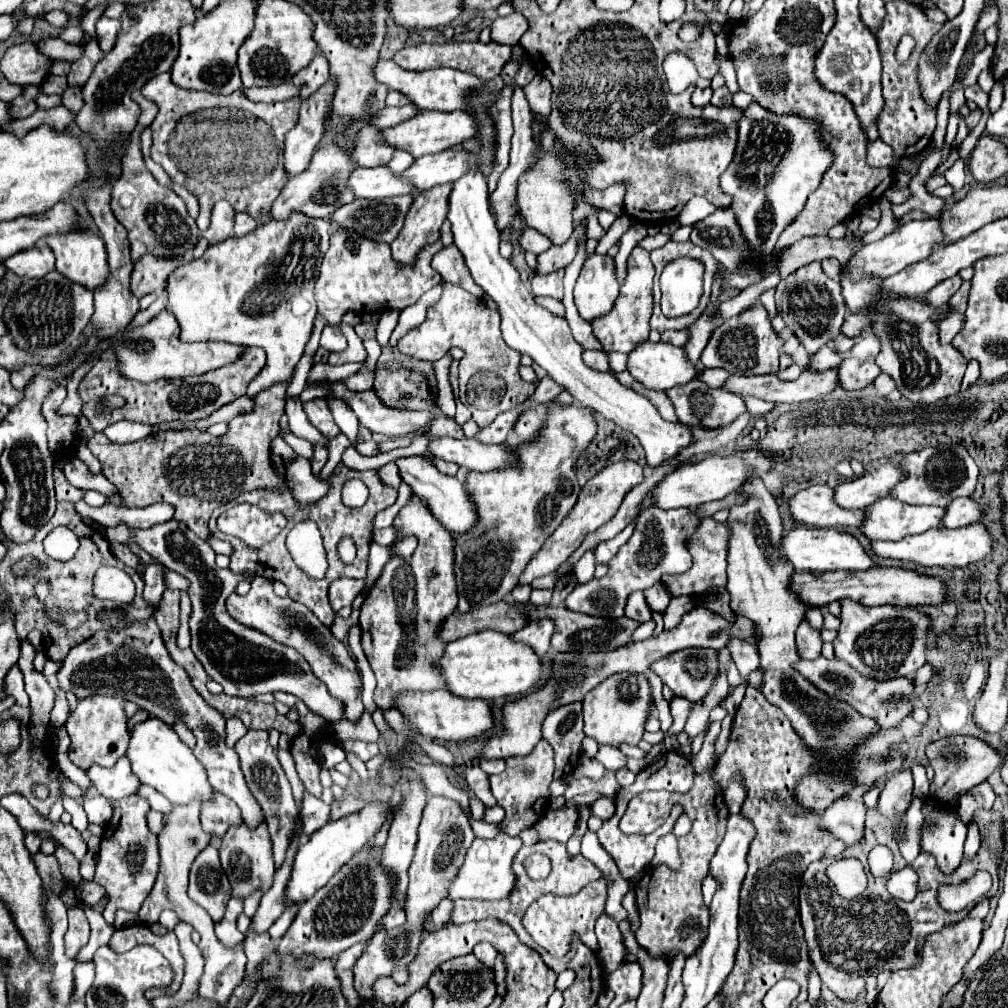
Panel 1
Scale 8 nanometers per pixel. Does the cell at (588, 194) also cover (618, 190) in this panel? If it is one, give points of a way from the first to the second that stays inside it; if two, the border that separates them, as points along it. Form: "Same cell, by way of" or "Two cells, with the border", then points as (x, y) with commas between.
Same cell, by way of (599, 203)

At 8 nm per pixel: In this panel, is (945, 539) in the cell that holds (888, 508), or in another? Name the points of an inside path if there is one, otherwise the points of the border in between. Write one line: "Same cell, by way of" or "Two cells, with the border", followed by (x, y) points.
Two cells, with the border (871, 541), (901, 540), (906, 536), (922, 534), (922, 532), (927, 532), (930, 528), (940, 527), (942, 525)

